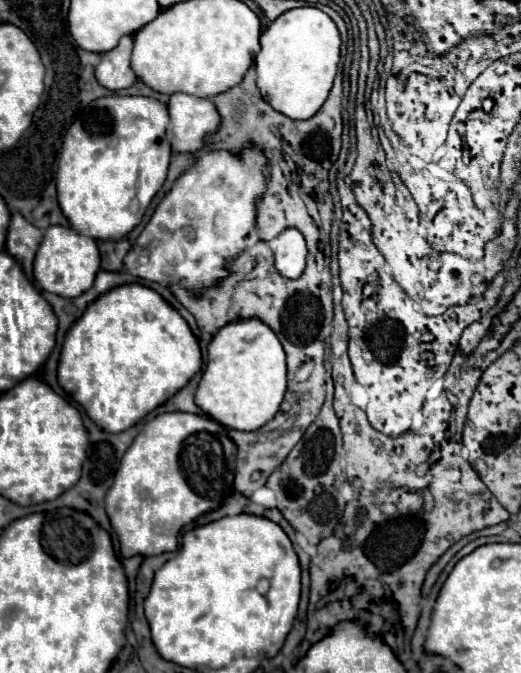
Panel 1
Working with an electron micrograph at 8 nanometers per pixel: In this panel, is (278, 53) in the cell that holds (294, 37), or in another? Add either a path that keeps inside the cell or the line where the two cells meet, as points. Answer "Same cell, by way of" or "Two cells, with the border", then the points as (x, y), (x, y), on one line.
Same cell, by way of (285, 46)

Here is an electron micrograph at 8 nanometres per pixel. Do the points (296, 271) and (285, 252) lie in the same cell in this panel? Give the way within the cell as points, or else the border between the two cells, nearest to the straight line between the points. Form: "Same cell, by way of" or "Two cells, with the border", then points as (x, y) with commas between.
Same cell, by way of (290, 258)

